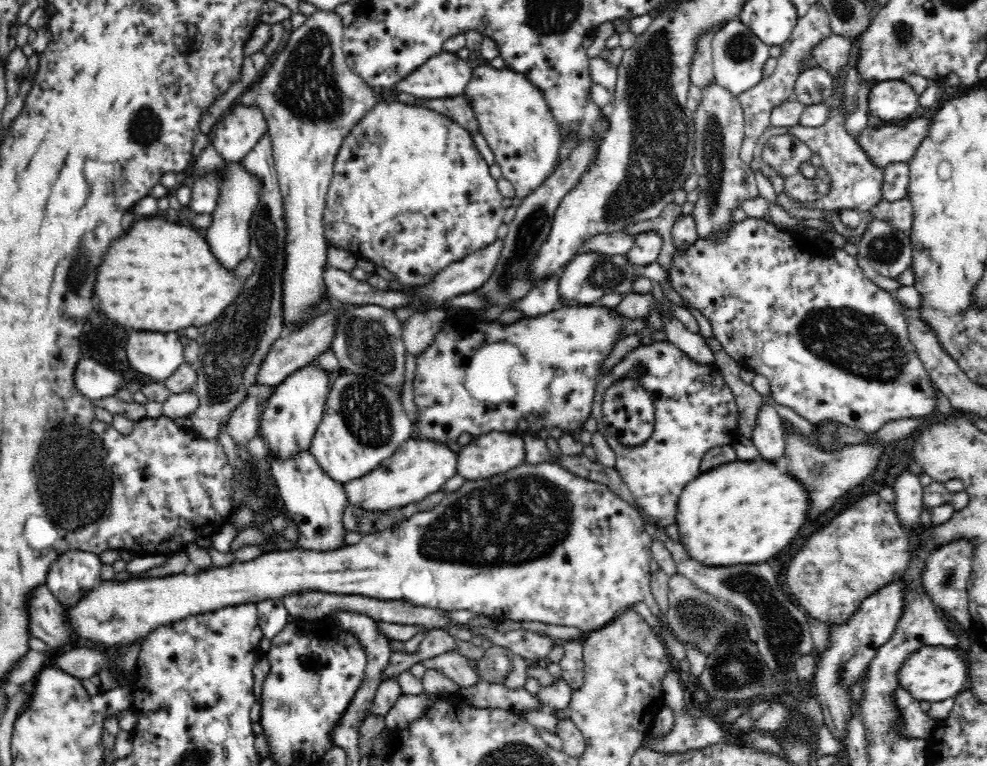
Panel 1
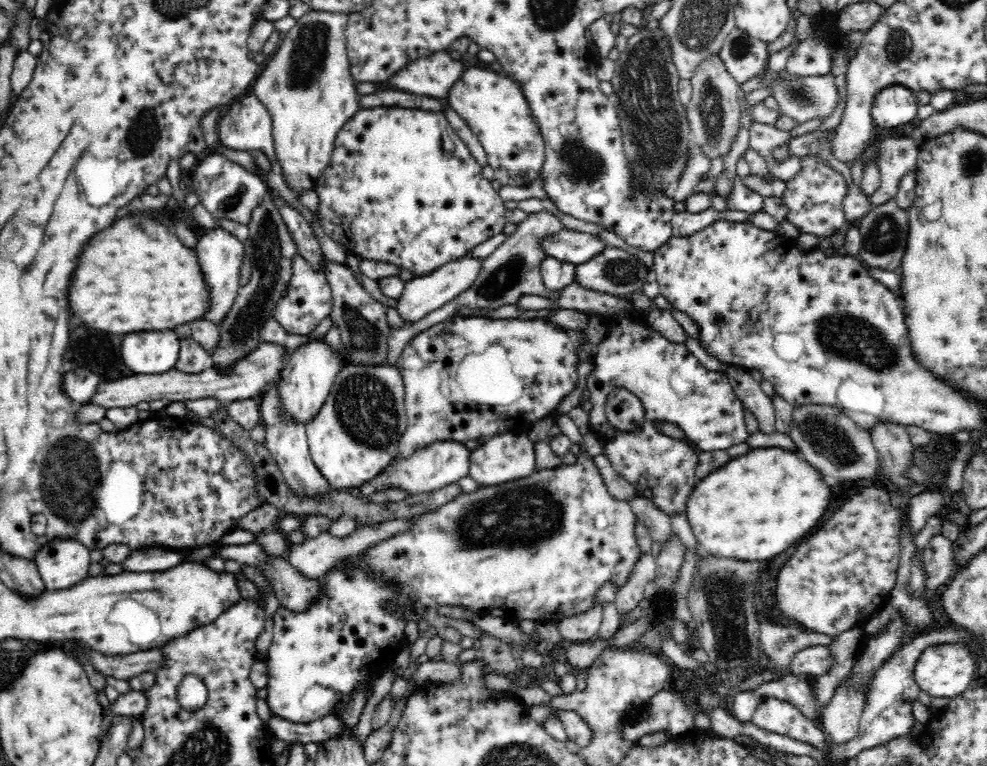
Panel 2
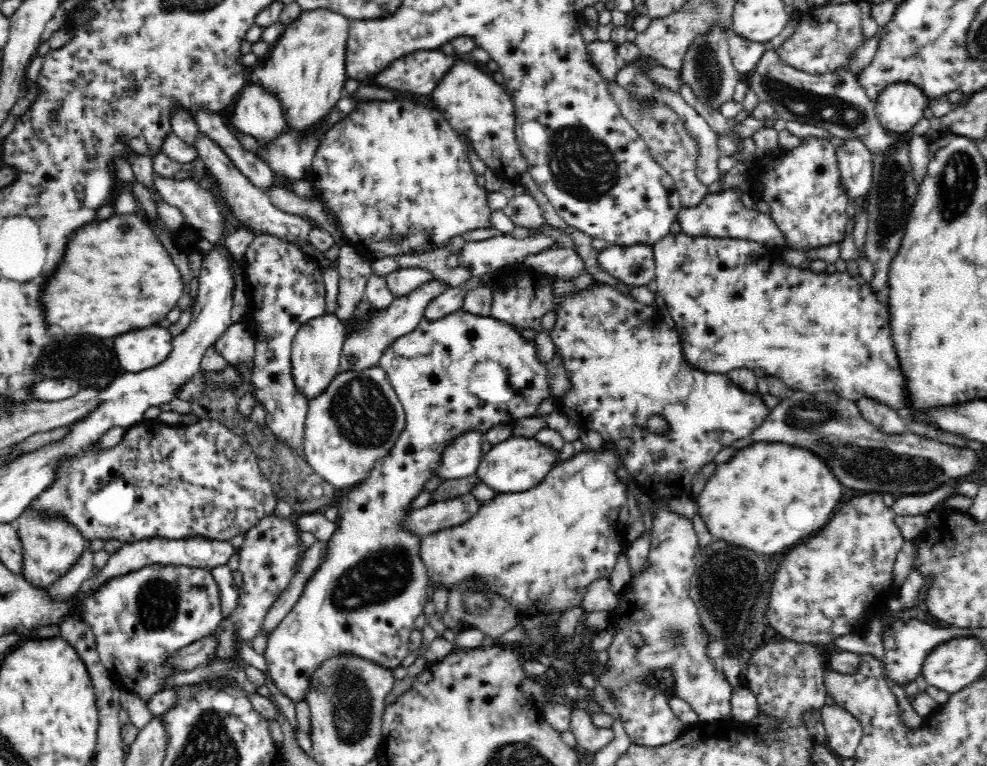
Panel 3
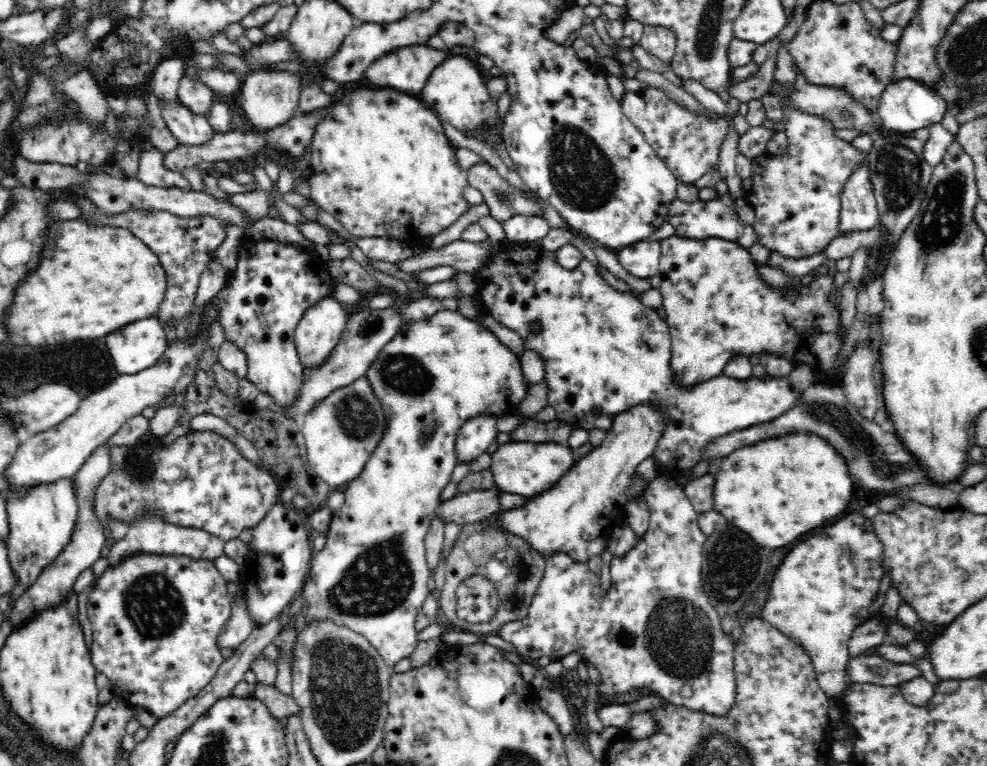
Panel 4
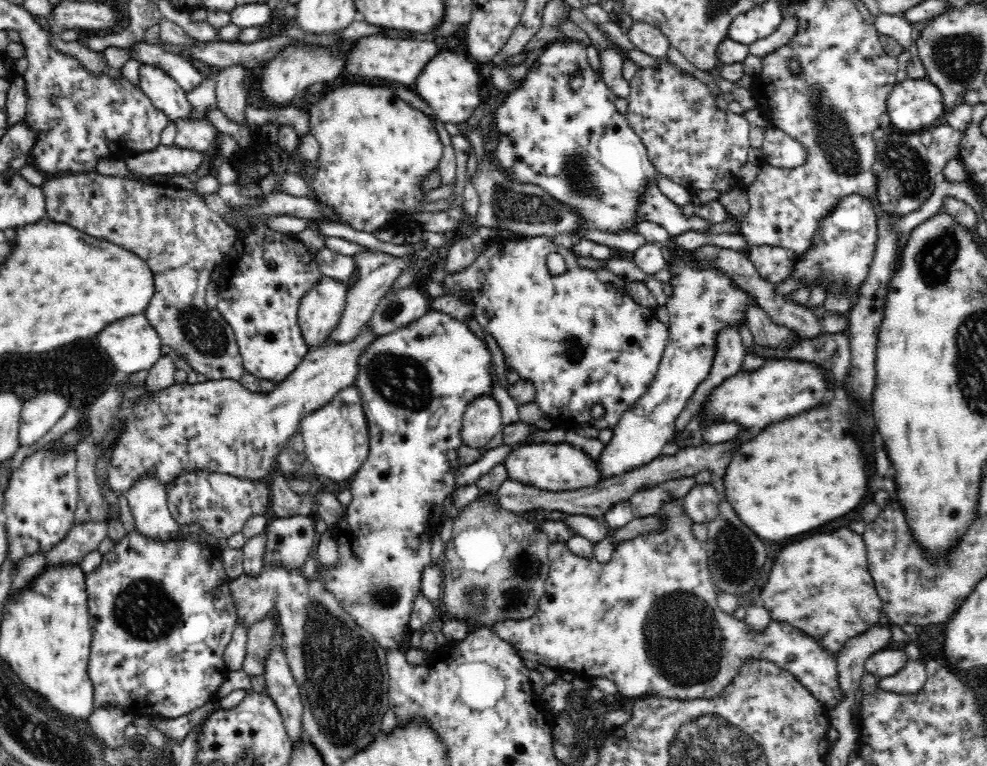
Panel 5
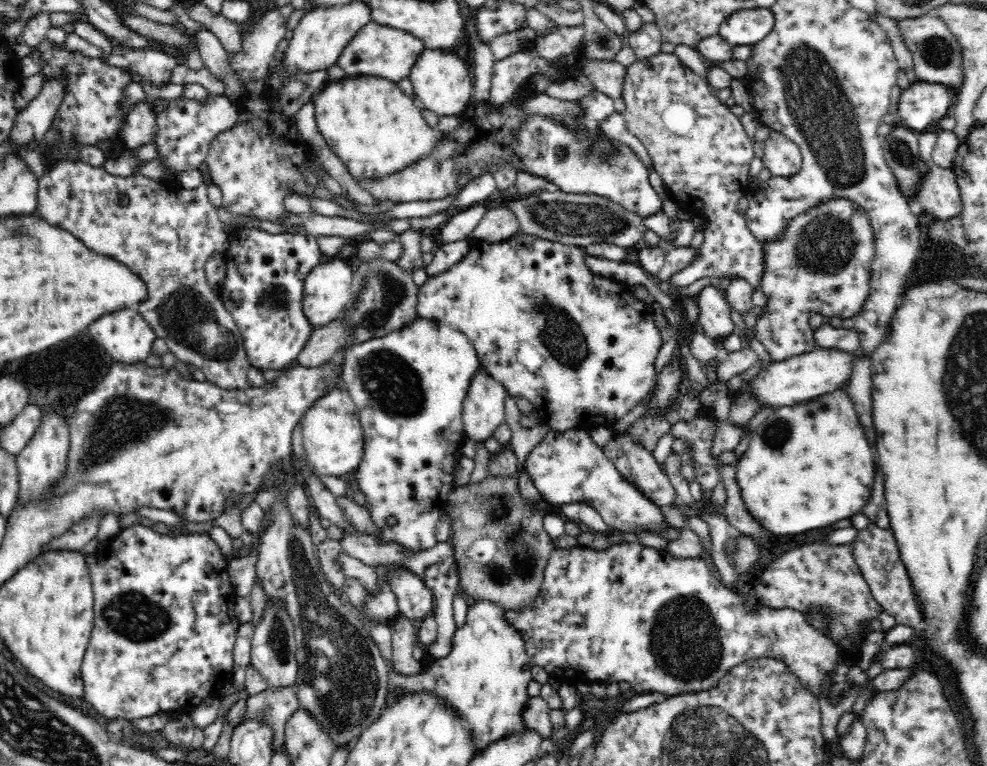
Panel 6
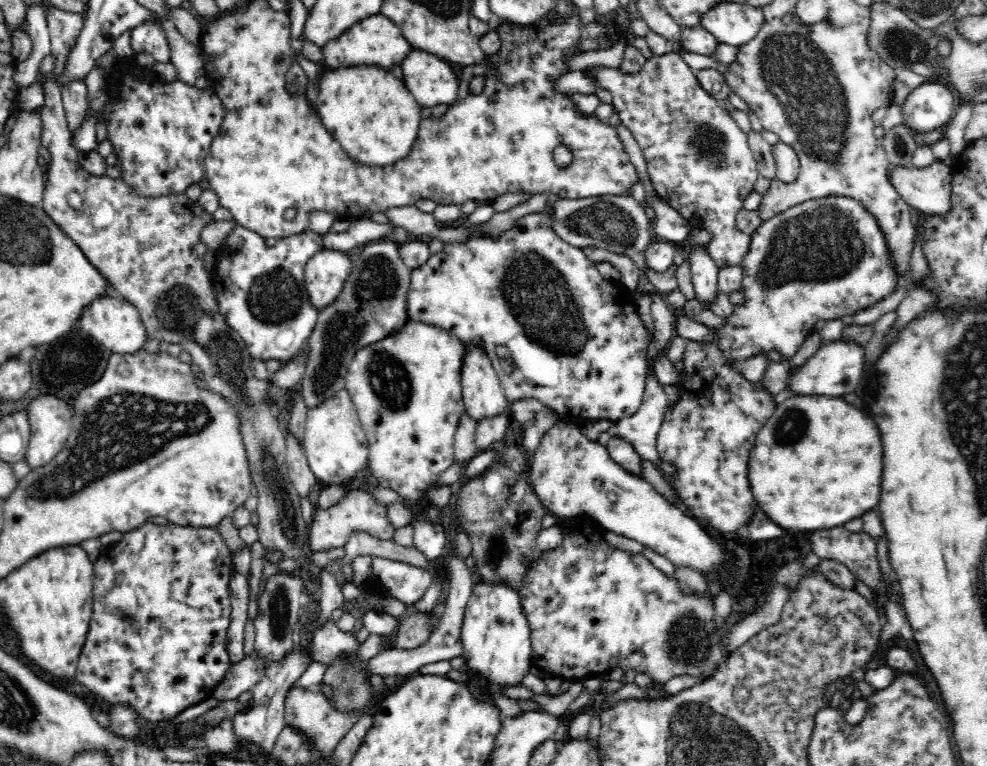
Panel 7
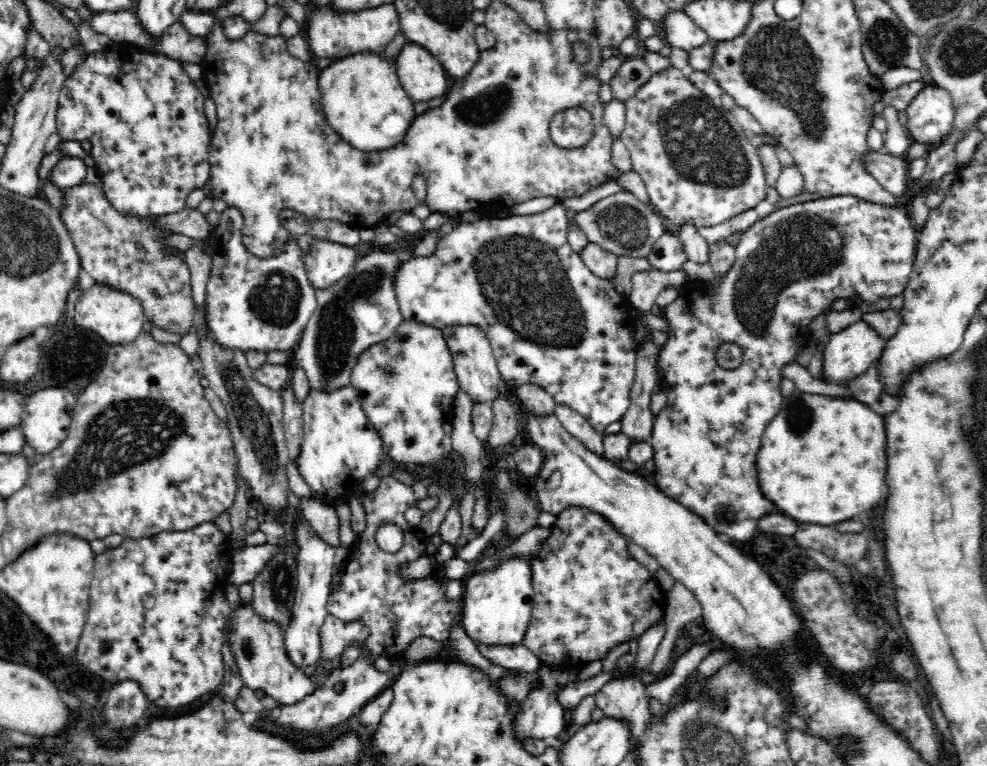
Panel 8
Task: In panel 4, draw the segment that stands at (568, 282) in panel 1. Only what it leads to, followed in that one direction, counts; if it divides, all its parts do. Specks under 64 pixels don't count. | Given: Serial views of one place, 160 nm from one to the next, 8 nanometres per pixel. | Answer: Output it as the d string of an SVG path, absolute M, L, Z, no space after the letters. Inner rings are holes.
M649 239L615 252L620 264L630 274L638 278L656 280L661 257L660 241Z

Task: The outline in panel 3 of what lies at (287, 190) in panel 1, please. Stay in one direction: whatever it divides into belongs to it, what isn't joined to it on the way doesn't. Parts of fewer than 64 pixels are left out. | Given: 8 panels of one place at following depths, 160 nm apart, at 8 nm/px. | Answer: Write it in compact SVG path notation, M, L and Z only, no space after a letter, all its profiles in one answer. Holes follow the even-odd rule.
M326 8L302 11L275 42L270 58L263 65L249 68L248 81L271 90L280 99L286 127L300 132L312 130L308 126L320 124L344 96L349 24L349 18Z

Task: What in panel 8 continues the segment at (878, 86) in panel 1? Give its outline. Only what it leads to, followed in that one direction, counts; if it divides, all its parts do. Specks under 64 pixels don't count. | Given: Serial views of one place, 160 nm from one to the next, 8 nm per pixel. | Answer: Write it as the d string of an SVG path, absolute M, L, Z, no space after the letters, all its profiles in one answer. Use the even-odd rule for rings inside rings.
M926 85L907 106L907 129L913 142L932 149L952 130L955 108L947 90Z

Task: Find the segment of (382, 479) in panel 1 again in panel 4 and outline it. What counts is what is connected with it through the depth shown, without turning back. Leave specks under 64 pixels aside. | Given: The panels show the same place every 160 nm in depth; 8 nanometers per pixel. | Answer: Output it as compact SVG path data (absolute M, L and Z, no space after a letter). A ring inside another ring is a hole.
M493 414L472 416L460 427L455 444L458 463L469 463L480 454L487 452L495 441L497 417Z

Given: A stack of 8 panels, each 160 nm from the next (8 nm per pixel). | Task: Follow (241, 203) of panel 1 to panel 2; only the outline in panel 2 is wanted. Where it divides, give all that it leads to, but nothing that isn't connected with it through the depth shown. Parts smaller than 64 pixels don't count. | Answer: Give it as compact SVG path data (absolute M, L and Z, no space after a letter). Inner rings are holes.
M216 229L210 230L208 234L204 234L199 239L198 248L196 249L196 258L202 266L202 272L204 272L204 282L208 284L208 292L210 292L210 307L202 317L210 323L219 324L230 314L232 306L236 300L240 284L238 278L240 278L240 266L242 266L242 258L246 255L245 248L240 243L238 238L234 238L232 234L226 232L226 230Z

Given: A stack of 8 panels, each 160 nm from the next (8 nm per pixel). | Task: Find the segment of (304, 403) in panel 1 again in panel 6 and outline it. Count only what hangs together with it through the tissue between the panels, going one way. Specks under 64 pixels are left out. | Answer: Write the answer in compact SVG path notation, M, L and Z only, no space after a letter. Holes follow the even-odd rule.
M330 257L330 260L318 262L304 280L304 315L313 327L328 325L333 320L342 318L345 307L354 299L355 272L343 257Z

